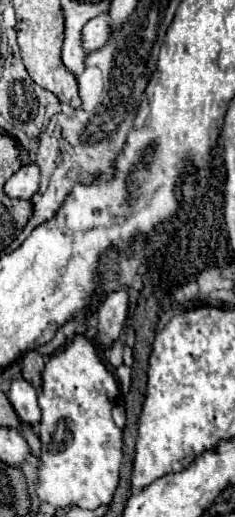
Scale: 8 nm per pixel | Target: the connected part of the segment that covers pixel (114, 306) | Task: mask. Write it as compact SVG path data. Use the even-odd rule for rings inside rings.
M121 287L119 291L111 291L103 303L99 305L99 335L97 343L105 347L105 343L113 343L115 339L121 337L123 325L125 325L125 315L127 315L127 289Z

